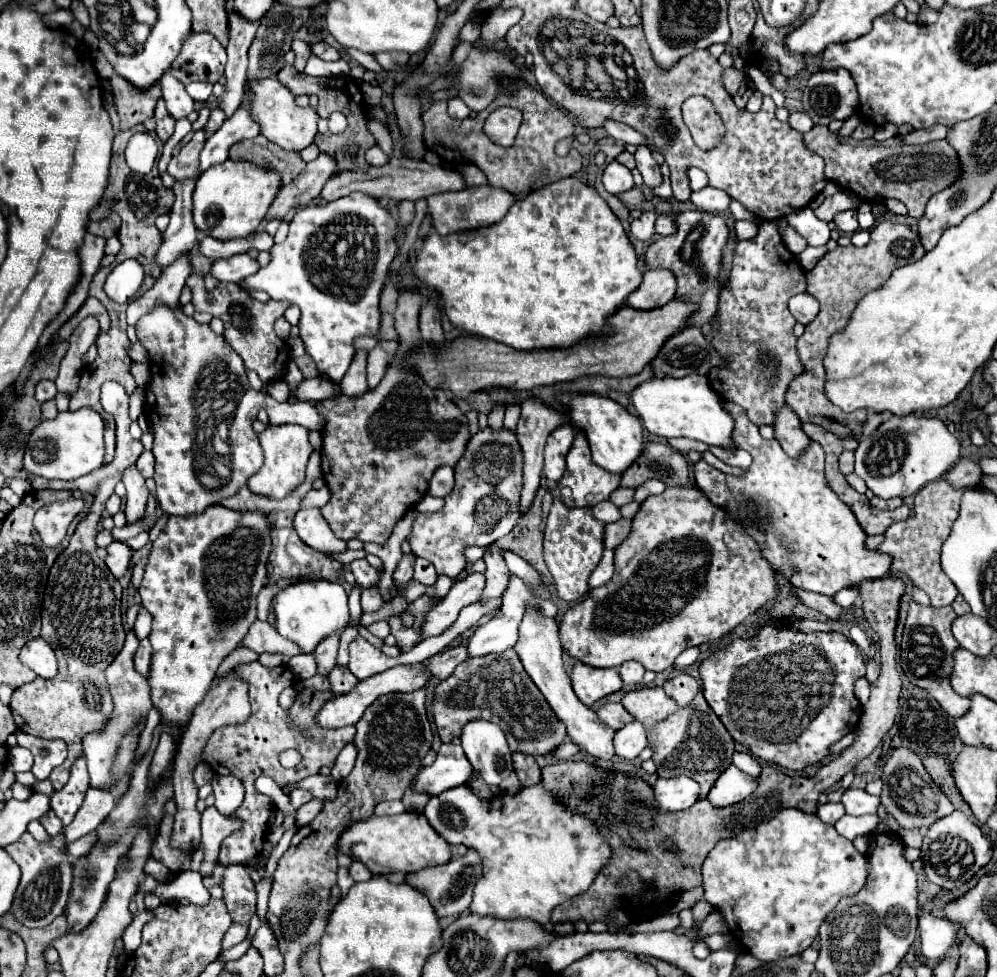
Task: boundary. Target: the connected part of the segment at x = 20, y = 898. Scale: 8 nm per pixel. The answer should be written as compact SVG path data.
M22 833L22 837L8 847L8 855L20 865L22 869L22 879L20 887L16 891L14 903L12 903L12 913L18 921L22 921L26 927L46 927L52 923L54 917L64 913L68 895L70 895L70 885L72 885L72 867L62 853L66 847L64 843L64 833L54 837L50 843L38 843L30 833Z

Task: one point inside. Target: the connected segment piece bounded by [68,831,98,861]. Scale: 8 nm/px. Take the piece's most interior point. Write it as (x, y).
(83, 846)

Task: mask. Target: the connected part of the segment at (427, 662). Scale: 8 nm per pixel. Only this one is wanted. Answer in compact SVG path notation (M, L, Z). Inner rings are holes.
M458 645L458 647L452 647L448 651L442 651L442 653L436 653L436 655L428 657L428 659L424 659L422 665L424 665L424 669L428 669L432 673L432 677L438 677L442 681L454 671L454 667L458 663L462 663L466 659L468 659L466 647Z

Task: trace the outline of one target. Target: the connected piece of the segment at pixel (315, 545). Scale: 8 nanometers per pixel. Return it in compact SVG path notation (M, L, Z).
M320 507L300 509L294 517L294 527L296 527L300 539L316 551L324 551L324 553L346 551L346 541L340 541L334 537L330 525L322 517Z

